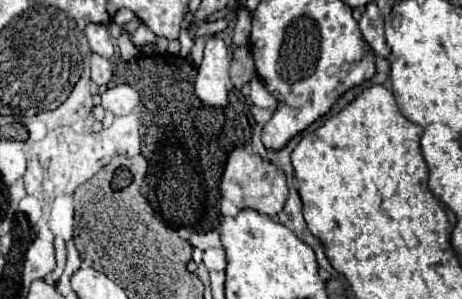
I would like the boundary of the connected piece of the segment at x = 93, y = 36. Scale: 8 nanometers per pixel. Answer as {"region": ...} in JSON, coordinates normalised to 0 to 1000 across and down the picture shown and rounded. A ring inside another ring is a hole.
{"region":[[[188,80],[184,120],[188,120],[193,154],[206,181],[219,181],[227,194],[245,187],[245,134],[223,80]]]}

